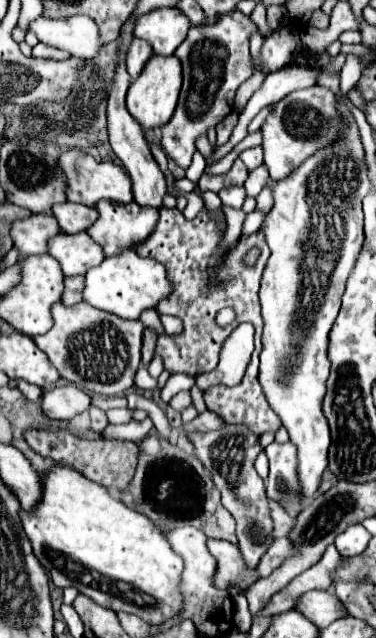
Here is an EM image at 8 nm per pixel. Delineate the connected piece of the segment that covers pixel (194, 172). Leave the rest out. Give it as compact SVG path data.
M196 152L196 154L194 154L194 160L192 160L192 164L190 164L190 168L186 170L186 178L196 186L194 192L200 192L200 190L198 190L198 180L200 180L204 168L206 168L206 160L204 160L204 156L202 156L200 152Z

